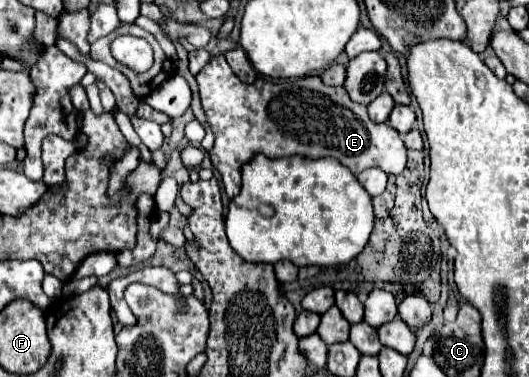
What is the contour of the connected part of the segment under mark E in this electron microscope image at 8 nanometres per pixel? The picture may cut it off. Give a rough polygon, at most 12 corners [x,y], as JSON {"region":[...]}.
{"region":[[225,57],[197,73],[229,197],[267,157],[401,173],[389,123],[317,75],[245,85]]}

